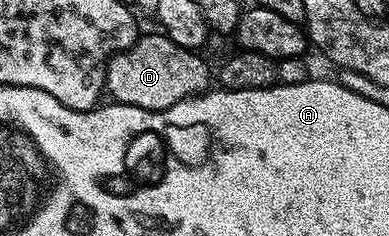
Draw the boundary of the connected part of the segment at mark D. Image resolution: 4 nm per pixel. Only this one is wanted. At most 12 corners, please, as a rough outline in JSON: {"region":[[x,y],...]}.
{"region":[[141,35],[104,67],[115,103],[161,112],[209,87],[199,51]]}

